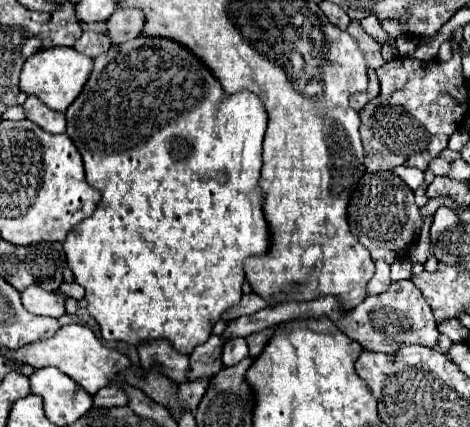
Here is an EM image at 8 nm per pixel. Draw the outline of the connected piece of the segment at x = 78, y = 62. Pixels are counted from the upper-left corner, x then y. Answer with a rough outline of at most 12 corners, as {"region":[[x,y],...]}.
{"region":[[72,47],[26,59],[20,91],[66,111],[92,71]]}

